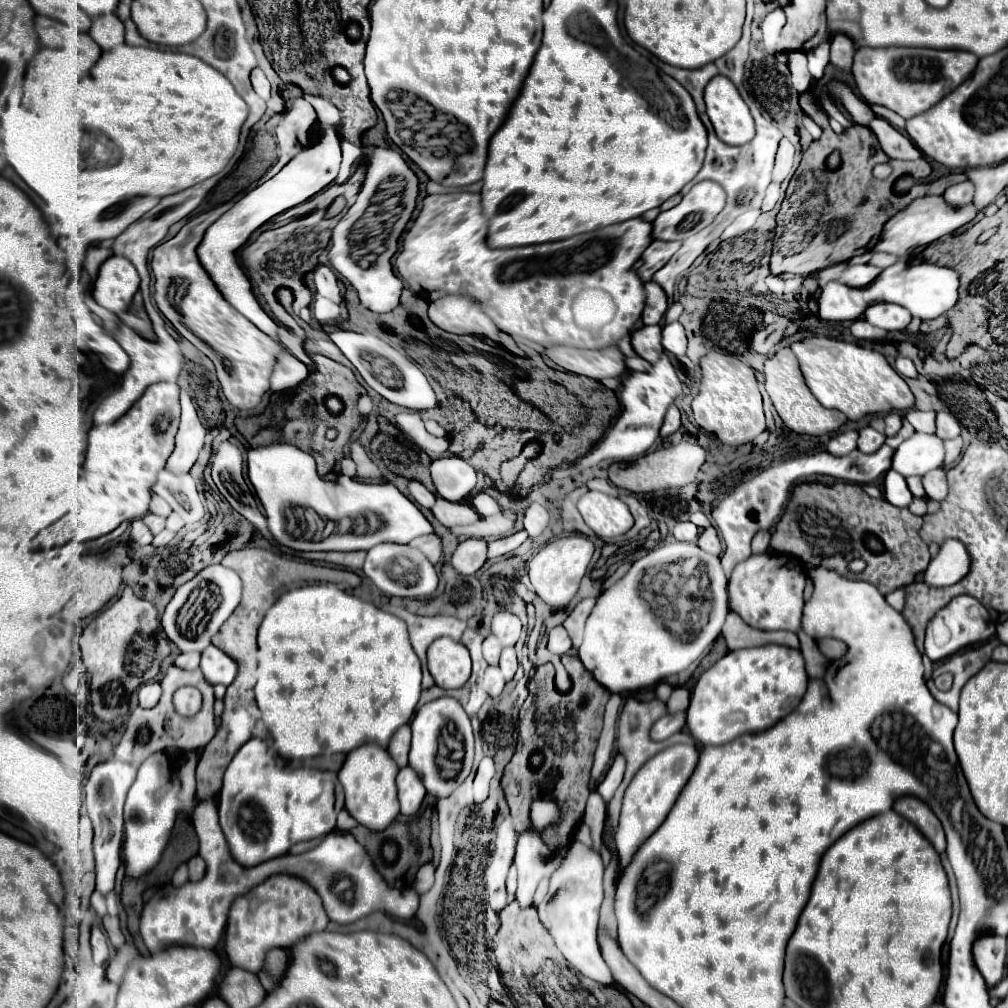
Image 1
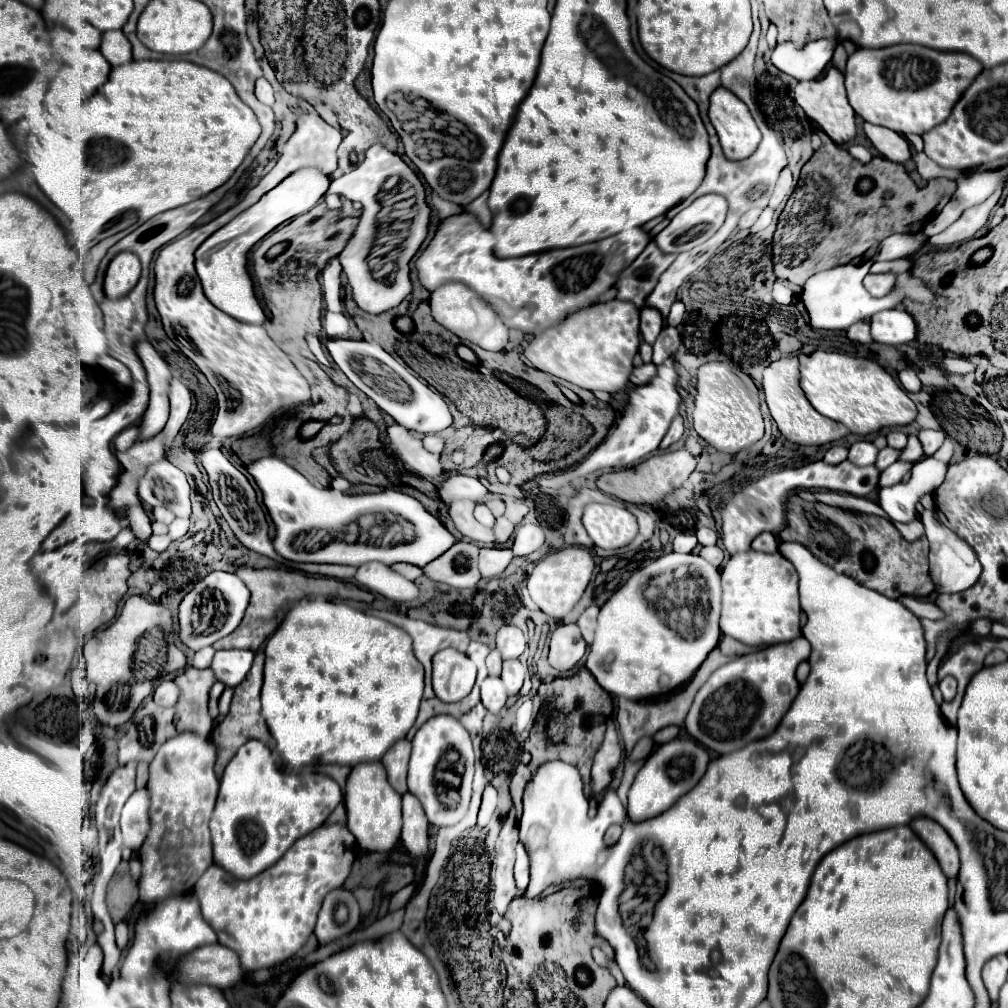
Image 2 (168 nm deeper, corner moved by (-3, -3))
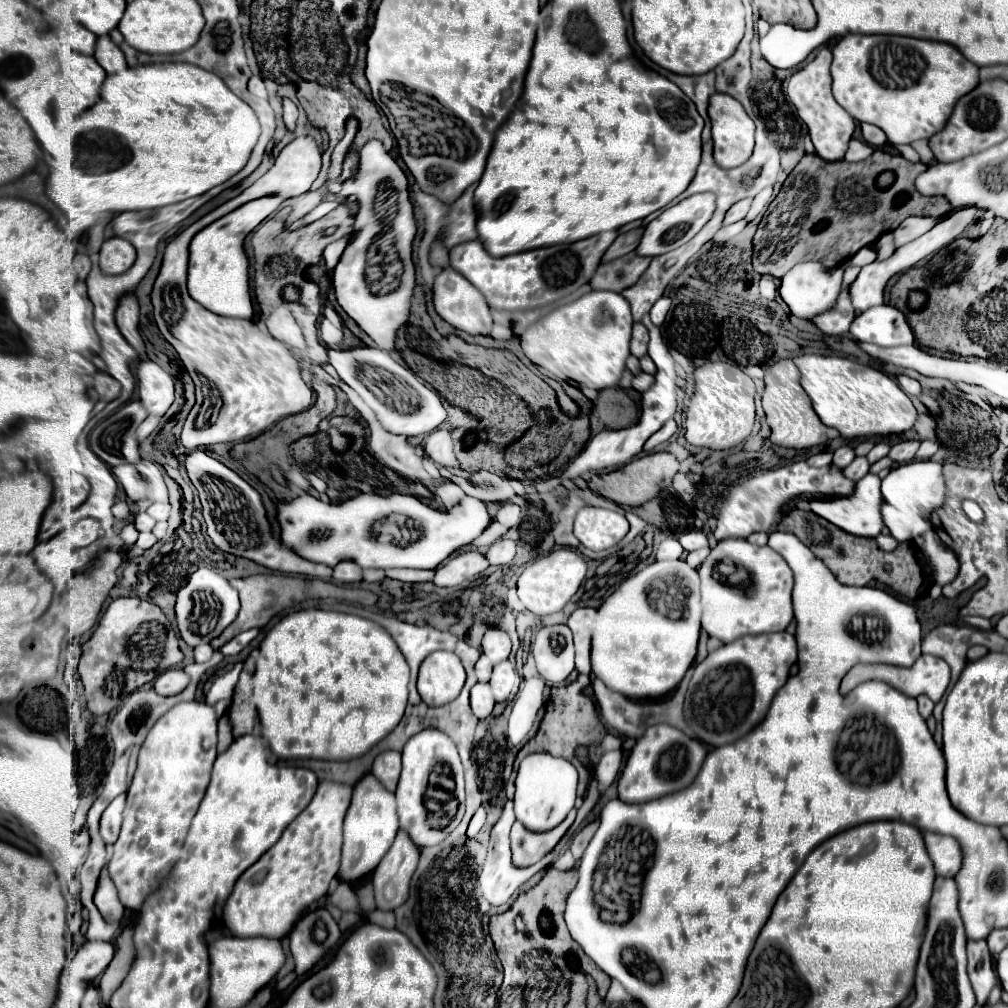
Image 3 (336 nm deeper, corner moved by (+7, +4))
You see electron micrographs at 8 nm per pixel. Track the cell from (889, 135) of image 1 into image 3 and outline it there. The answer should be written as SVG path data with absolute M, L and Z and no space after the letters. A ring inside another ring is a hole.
M862 124L862 136L864 140L874 146L874 148L882 148L886 146L886 134L882 130L878 130L878 126L872 124Z

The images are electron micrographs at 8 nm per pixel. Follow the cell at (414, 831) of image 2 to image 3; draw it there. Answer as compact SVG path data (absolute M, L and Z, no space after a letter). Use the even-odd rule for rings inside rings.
M400 832L372 874L376 908L394 910L406 902L418 856L420 850L410 842L410 838L406 838L406 834Z

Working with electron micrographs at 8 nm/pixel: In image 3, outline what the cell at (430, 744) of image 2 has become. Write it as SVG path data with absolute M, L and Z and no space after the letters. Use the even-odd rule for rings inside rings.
M422 730L422 734L416 734L414 738L410 738L410 742L402 750L402 776L400 776L398 790L396 790L400 830L404 830L418 848L438 846L440 842L444 842L444 838L452 830L452 828L448 828L448 830L430 828L428 818L426 818L424 798L426 798L426 788L428 788L428 776L430 776L430 772L432 772L432 768L436 764L448 764L452 768L452 774L454 774L456 784L458 784L460 806L458 806L458 814L456 814L456 818L454 818L452 824L458 824L460 818L464 816L464 770L462 770L462 762L460 762L458 750L454 746L454 742L450 742L450 738L446 738L446 734L442 734L440 730Z

